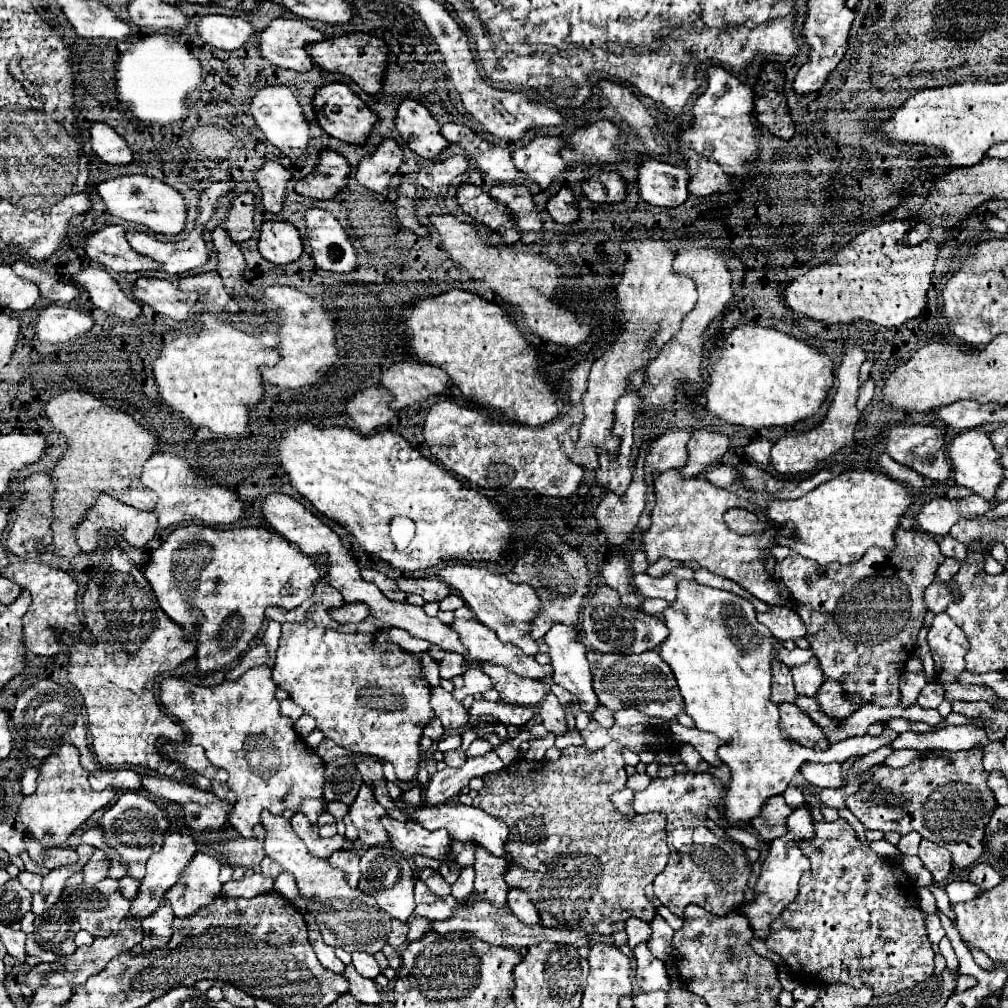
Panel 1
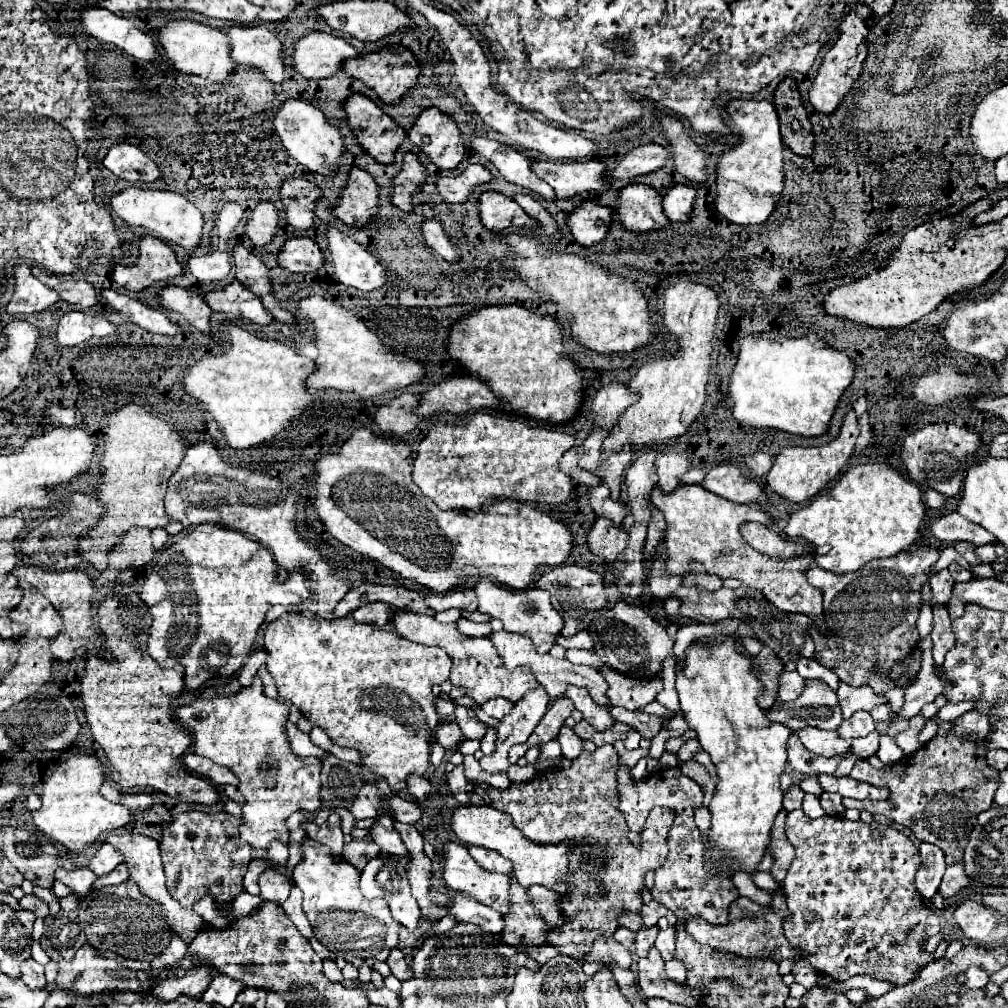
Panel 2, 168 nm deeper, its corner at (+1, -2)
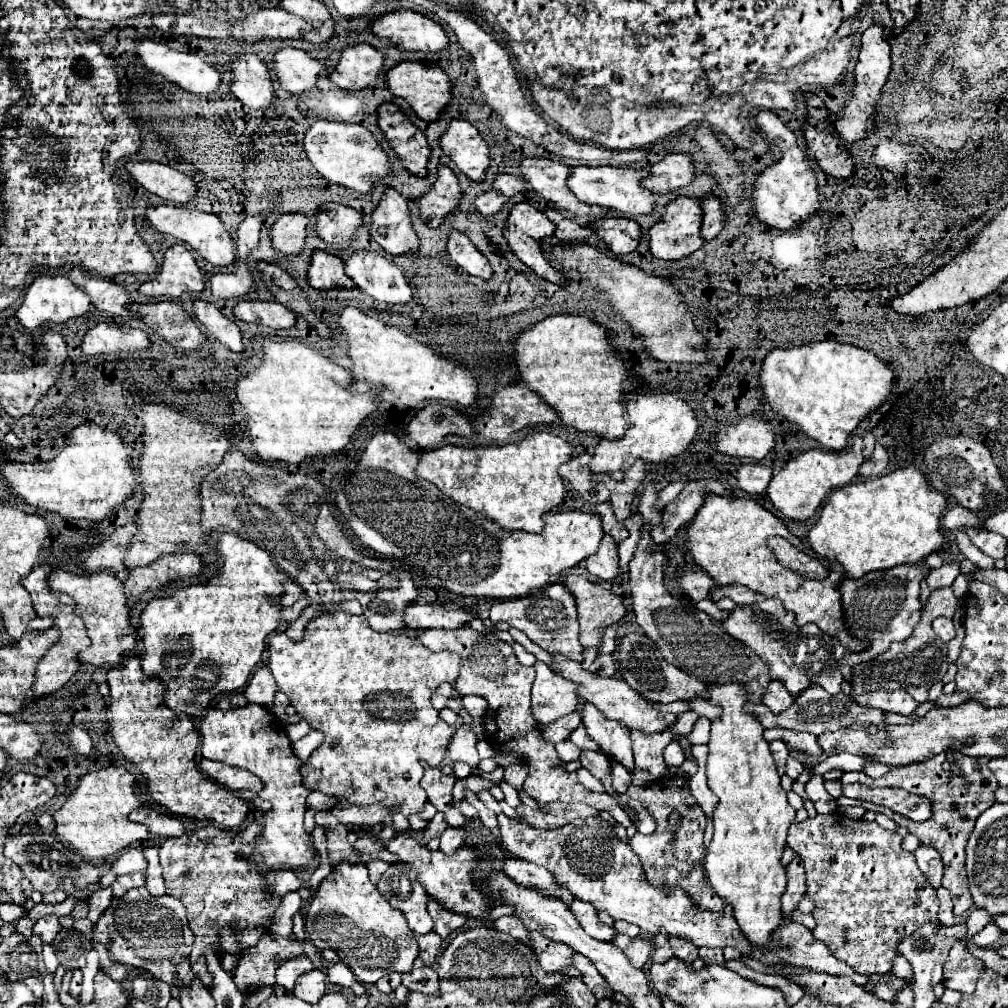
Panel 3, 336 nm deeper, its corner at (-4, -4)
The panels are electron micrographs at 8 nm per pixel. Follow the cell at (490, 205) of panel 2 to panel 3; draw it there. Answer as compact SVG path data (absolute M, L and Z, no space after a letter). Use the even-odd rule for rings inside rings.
M517 203L507 219L507 227L503 229L509 247L527 267L531 267L539 277L567 287L569 279L553 269L541 251L543 241L547 237L553 237L553 233L555 225L529 203Z

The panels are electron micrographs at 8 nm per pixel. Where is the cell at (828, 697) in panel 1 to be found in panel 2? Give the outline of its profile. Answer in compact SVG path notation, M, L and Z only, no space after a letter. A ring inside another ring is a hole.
M840 683L836 695L838 695L840 709L844 713L844 719L850 719L856 711L872 711L876 705L886 703L884 695L878 695L878 701L876 701L876 693L870 687L852 687L846 683Z

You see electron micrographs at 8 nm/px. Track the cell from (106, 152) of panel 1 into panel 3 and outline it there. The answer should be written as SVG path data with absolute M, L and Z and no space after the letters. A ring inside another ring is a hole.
M155 161L127 163L127 171L147 191L175 205L187 205L197 195L197 185L187 175L175 171L169 165L161 165Z

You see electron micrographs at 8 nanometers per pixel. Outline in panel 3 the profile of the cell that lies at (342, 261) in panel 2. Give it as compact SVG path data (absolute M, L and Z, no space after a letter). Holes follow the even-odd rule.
M357 251L345 261L345 273L361 291L383 303L409 303L411 285L399 267L373 251Z

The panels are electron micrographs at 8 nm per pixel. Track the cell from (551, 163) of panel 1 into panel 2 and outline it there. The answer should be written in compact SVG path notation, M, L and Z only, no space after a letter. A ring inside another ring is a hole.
M534 159L532 171L554 189L558 199L568 199L584 191L604 191L608 187L602 181L606 165L598 159L588 161Z

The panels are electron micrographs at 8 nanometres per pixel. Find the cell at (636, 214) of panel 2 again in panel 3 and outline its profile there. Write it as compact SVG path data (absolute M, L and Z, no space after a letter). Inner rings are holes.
M677 197L667 205L665 217L649 231L651 253L665 261L679 261L689 257L705 243L701 237L701 225L701 201Z

